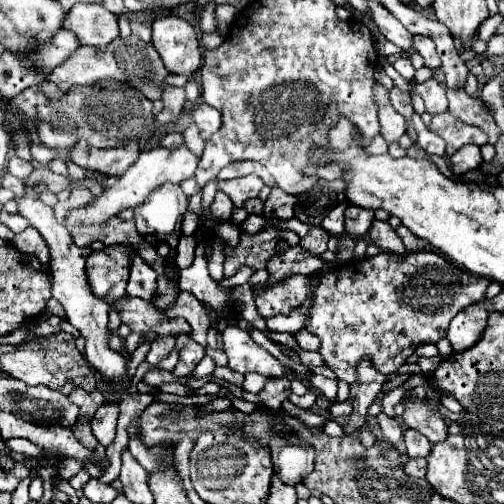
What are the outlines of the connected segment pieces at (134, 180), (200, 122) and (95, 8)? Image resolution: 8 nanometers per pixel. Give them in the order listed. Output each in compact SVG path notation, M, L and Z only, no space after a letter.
M174 145L174 147L154 147L150 151L142 151L140 159L136 161L136 165L132 165L110 189L106 189L102 195L98 195L94 199L92 205L82 207L82 209L72 209L68 213L68 219L72 223L84 223L84 225L94 225L94 223L102 223L108 217L118 215L124 209L132 209L134 205L140 205L140 201L144 201L144 197L148 197L148 193L164 183L182 183L184 179L194 177L198 165L198 157L186 147L186 145Z
M200 103L192 111L192 117L194 117L194 125L198 127L202 139L208 139L212 133L216 133L216 129L220 129L220 123L222 123L220 113L206 103Z
M98 3L74 5L62 23L64 29L76 33L80 45L106 49L118 37L118 19Z

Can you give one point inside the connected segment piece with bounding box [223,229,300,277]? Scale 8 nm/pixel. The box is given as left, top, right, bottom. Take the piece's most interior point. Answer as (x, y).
(254, 251)

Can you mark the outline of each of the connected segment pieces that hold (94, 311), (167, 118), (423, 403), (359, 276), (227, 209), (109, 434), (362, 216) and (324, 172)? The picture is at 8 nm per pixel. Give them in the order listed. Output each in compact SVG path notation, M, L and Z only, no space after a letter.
M36 185L28 187L24 191L22 197L16 199L18 203L18 215L26 217L30 221L32 227L36 227L40 231L40 235L44 237L48 249L50 249L50 273L52 273L52 297L58 299L68 315L68 321L82 333L82 337L86 339L86 359L88 363L100 371L106 381L114 381L114 379L124 379L126 377L126 357L122 353L116 353L108 347L108 303L104 303L100 297L96 297L90 289L88 277L86 277L86 259L92 253L88 247L78 247L72 241L72 235L68 233L68 229L56 221L54 215L54 207L46 205L40 201L40 193L36 193Z
M166 87L162 93L162 101L164 101L164 109L156 115L156 121L164 125L178 119L186 101L186 93L182 87Z
M406 395L406 405L402 419L410 429L420 431L422 435L428 437L428 441L437 443L446 439L448 434L448 425L444 419L436 413L430 411L432 407L428 405L428 399L416 399L412 401L410 395Z
M418 251L404 257L396 253L380 253L372 259L352 259L348 265L340 265L340 269L334 269L334 273L328 273L320 281L314 293L314 305L310 309L310 323L306 329L320 337L320 355L338 379L352 383L356 377L356 363L362 357L370 357L380 373L394 375L398 367L404 365L410 355L414 355L418 345L436 343L438 339L446 337L450 321L468 305L484 299L488 285L490 281L486 277L468 273L434 251Z
M216 193L216 199L214 199L212 207L210 207L210 217L216 219L218 223L230 221L232 211L234 211L232 201L228 201L228 197L224 197L224 193Z
M104 403L96 417L92 419L92 433L94 437L102 443L108 445L114 441L114 433L116 433L116 419L118 419L118 405L114 403Z
M350 205L346 209L346 235L348 237L364 237L372 225L372 219L374 219L374 211Z
M335 163L322 168L309 167L304 169L302 173L304 175L317 175L318 177L325 180L335 180L338 178L342 179L342 177L344 176L344 171L342 171L342 168Z

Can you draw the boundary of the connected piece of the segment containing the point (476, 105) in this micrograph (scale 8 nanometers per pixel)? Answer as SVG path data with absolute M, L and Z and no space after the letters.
M432 69L432 77L436 81L440 81L446 89L446 95L448 95L448 111L454 119L458 121L464 121L468 125L476 125L480 127L488 137L490 137L490 145L496 143L496 139L500 137L500 129L498 125L494 123L492 115L488 115L482 107L482 101L476 101L474 97L470 97L464 89L454 89L454 87L448 87L444 83L444 71L442 69Z

